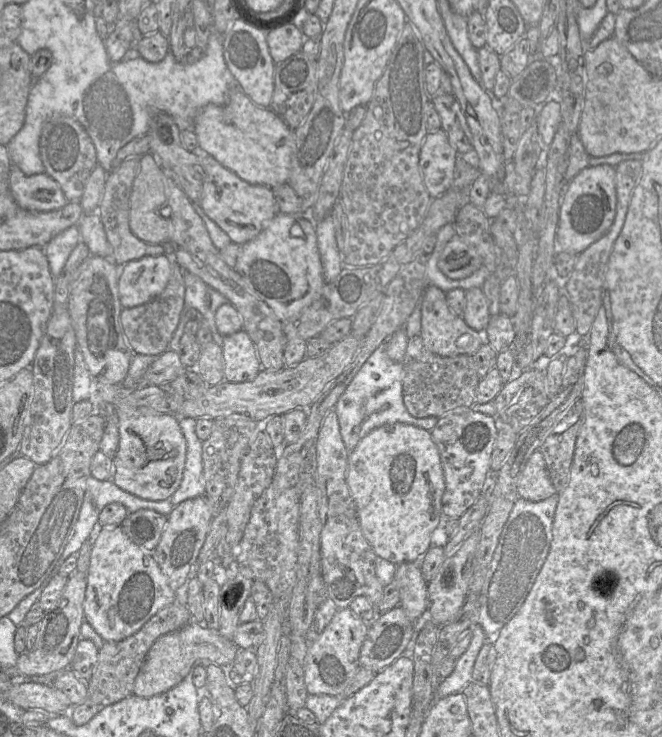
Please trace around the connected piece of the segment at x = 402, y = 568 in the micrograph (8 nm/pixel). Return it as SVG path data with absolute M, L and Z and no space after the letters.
M405 562L397 566L394 581L400 588L399 606L414 623L428 608L428 583L424 580L418 562Z

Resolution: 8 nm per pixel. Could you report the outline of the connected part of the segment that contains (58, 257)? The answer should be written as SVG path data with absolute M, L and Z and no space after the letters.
M73 225L52 238L43 248L51 274L55 278L61 273L70 253L79 241L79 227Z

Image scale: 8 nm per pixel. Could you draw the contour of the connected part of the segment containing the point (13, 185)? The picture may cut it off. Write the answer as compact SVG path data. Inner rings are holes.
M11 164L9 190L22 208L45 212L62 208L66 200L59 184L46 172L26 175Z

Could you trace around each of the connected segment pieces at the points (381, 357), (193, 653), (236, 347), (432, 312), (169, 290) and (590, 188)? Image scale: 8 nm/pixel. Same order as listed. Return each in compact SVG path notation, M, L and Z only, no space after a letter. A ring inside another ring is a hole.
M383 342L363 364L338 399L334 410L343 442L349 452L372 430L385 424L399 422L431 431L438 422L437 417L416 418L408 412L403 399L403 365L388 357L386 342Z
M191 621L176 631L160 636L153 643L135 679L132 693L139 697L152 697L167 692L179 684L195 665L215 663L228 668L239 649L232 640L218 631L203 623Z
M244 329L225 336L223 340L224 380L249 382L262 370L256 348Z
M428 285L423 293L420 336L428 351L441 357L453 357L460 354L472 356L484 342L487 342L483 332L470 328L462 316L456 315L450 309L446 293L433 285Z
M173 260L171 276L160 295L145 304L122 309L121 326L125 339L135 354L158 356L168 349L184 309L185 281L182 270Z
M609 164L587 166L568 184L560 208L557 228L558 252L580 254L612 225L617 206L616 170Z

